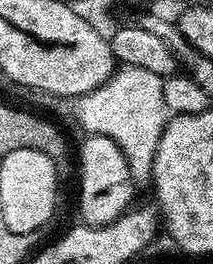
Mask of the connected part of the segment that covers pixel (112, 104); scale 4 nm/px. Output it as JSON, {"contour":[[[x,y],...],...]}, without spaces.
{"contour":[[[135,66],[115,70],[110,79],[94,91],[79,96],[78,119],[85,134],[108,136],[116,141],[132,171],[153,168],[155,149],[166,126],[168,112],[164,105],[163,78]]]}

